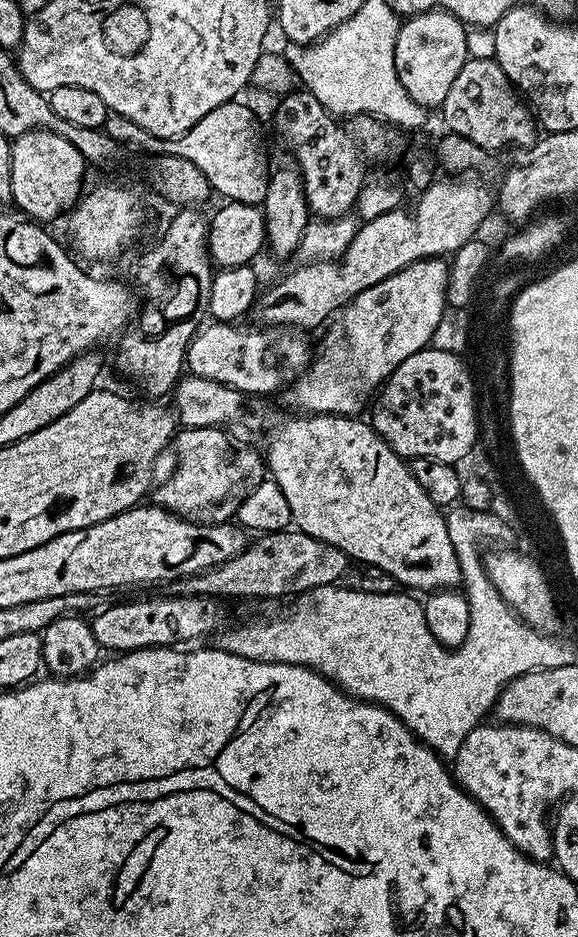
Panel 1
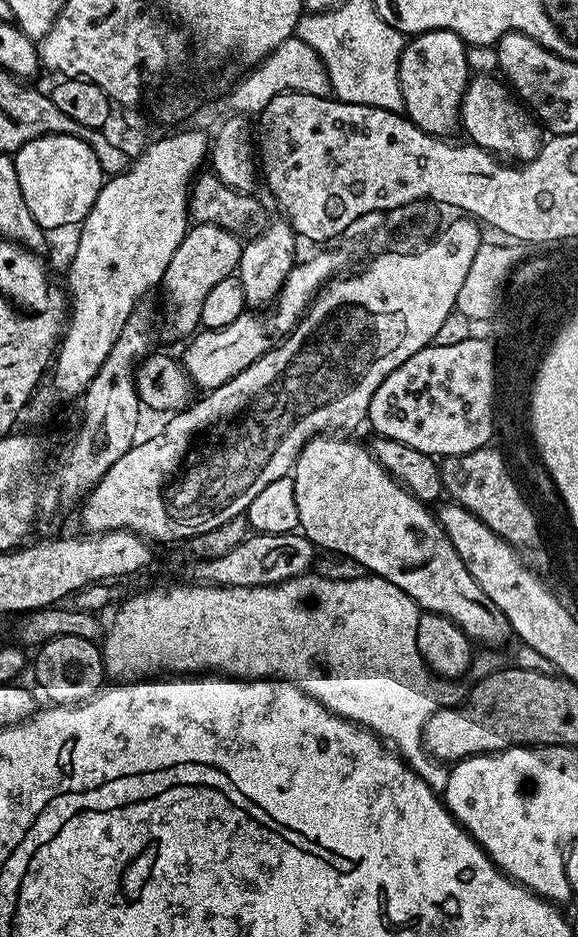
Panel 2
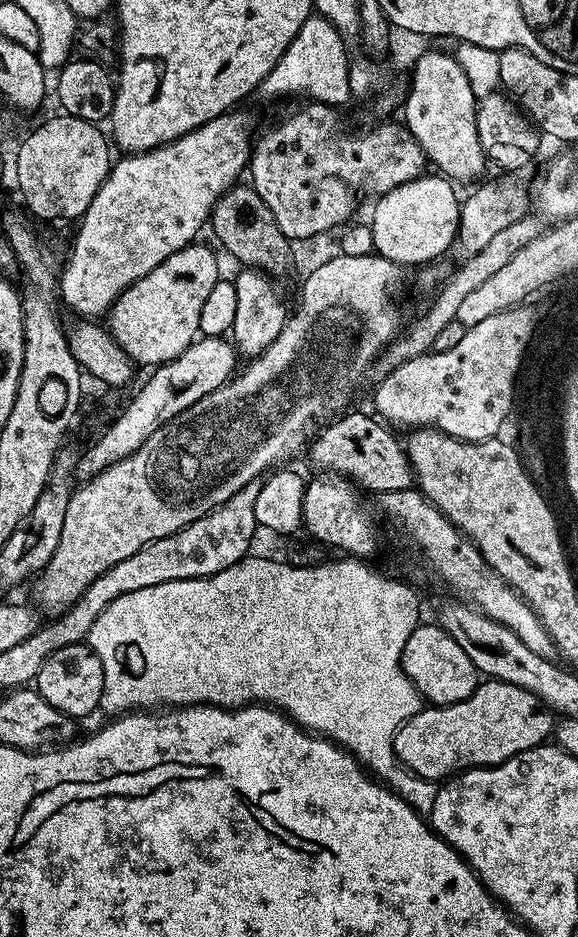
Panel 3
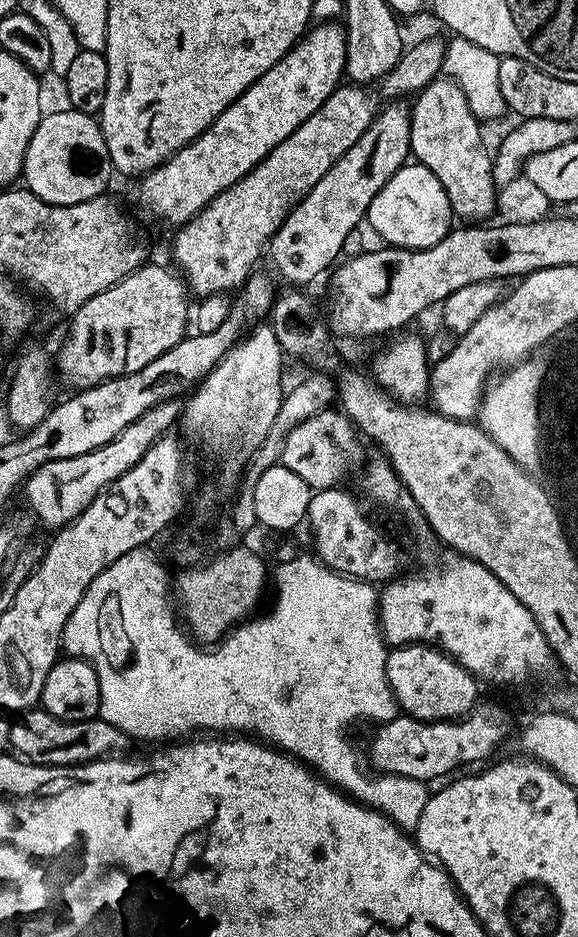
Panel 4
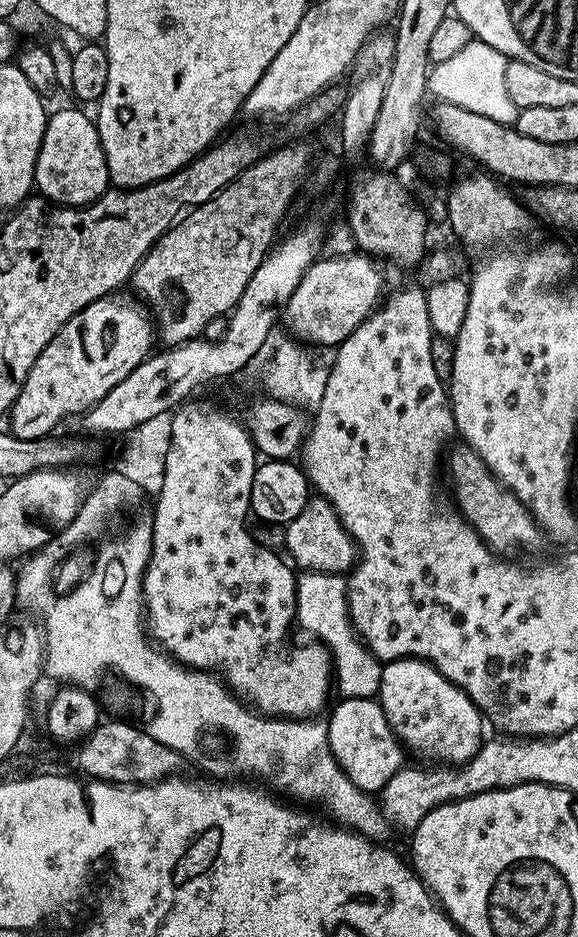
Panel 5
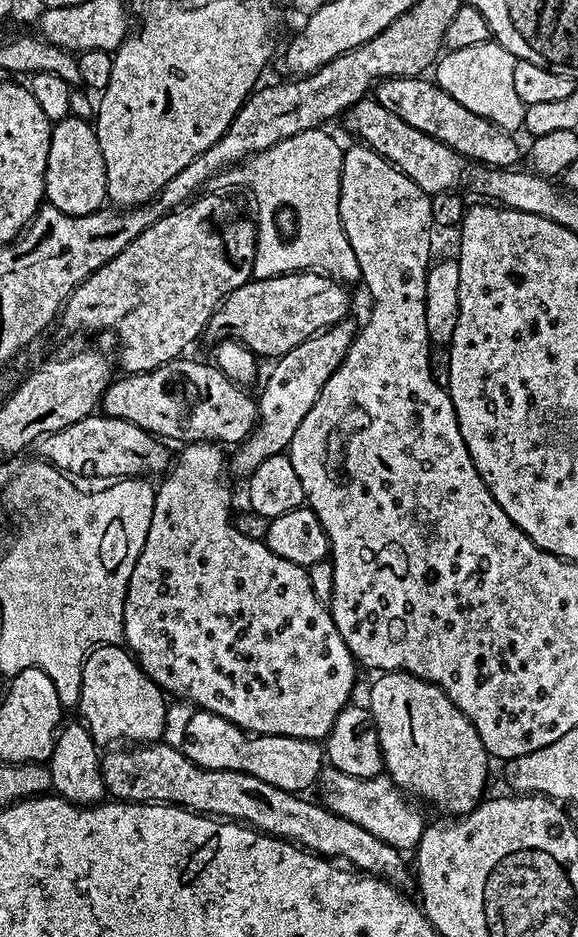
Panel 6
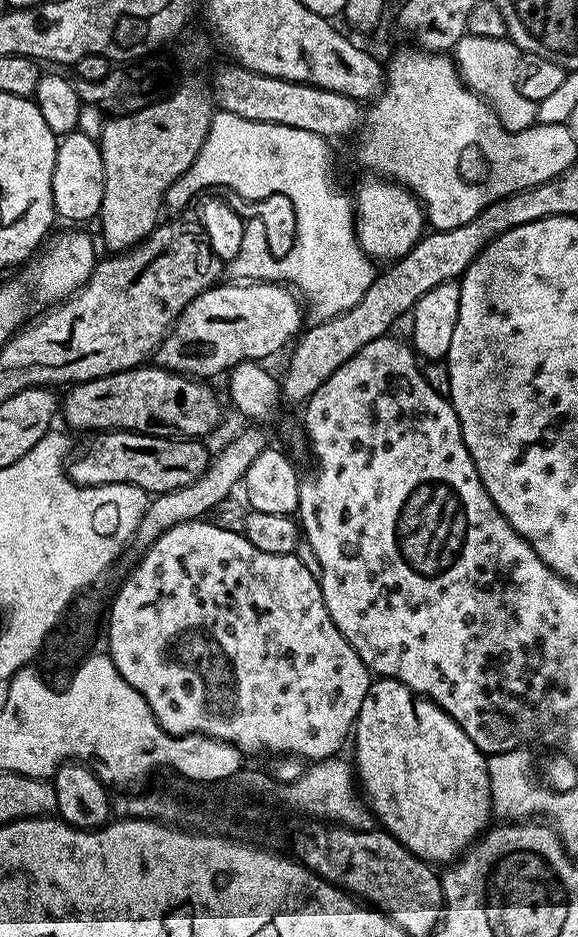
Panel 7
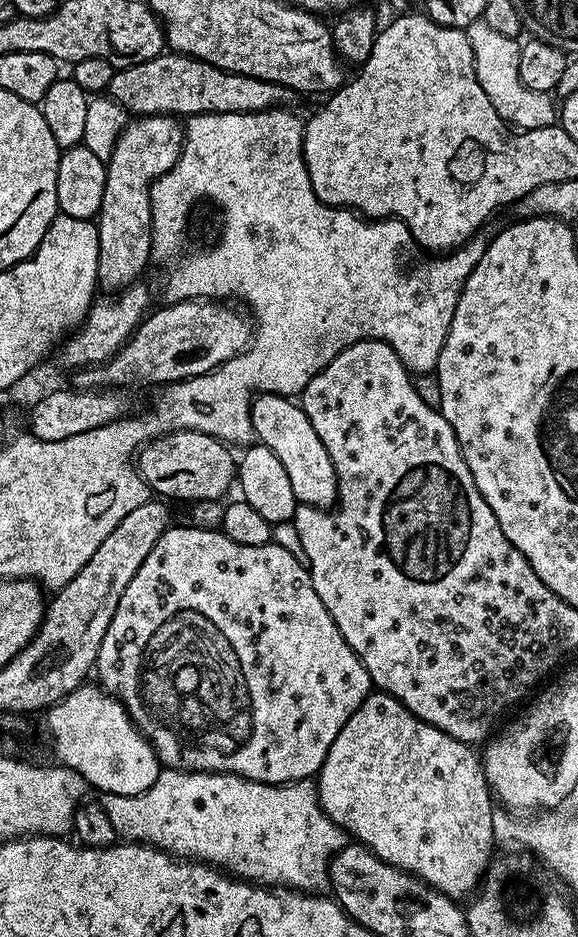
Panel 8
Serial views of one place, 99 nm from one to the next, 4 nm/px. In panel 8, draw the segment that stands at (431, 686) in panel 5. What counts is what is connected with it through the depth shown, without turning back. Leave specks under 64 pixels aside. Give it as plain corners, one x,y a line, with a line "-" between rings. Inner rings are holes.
369,694
362,702
362,706
358,706
358,710
354,710
354,714
350,714
346,726
342,726
342,730
338,730
338,738
334,738
334,746
330,746
324,759
324,765
320,767
318,773
320,806
324,809
325,814
335,824
339,824
355,843
363,844
382,862
400,868
403,872
410,873
411,876
417,876
431,888
437,888
443,896
449,896
457,902
463,901
463,896
471,897
477,891
494,856
491,834
491,812
494,807
494,797
488,787
488,780
484,776
481,757
477,753
475,756
472,752
475,751
469,745
463,744
461,740
454,739
450,734
446,734
442,730
422,722
414,714
410,714
410,710
406,710
406,706
402,706
402,702
398,702
392,696

